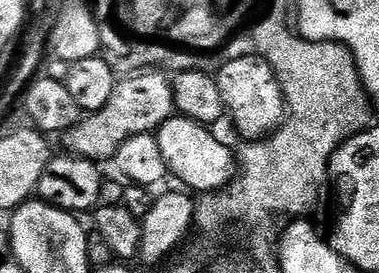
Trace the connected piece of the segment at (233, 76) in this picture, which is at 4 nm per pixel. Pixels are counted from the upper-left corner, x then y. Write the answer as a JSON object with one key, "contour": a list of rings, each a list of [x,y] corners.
{"contour":[[[259,56],[229,58],[220,63],[215,77],[228,117],[233,117],[233,126],[245,140],[260,140],[272,135],[273,131],[285,121],[287,103],[281,91],[275,72]]]}

